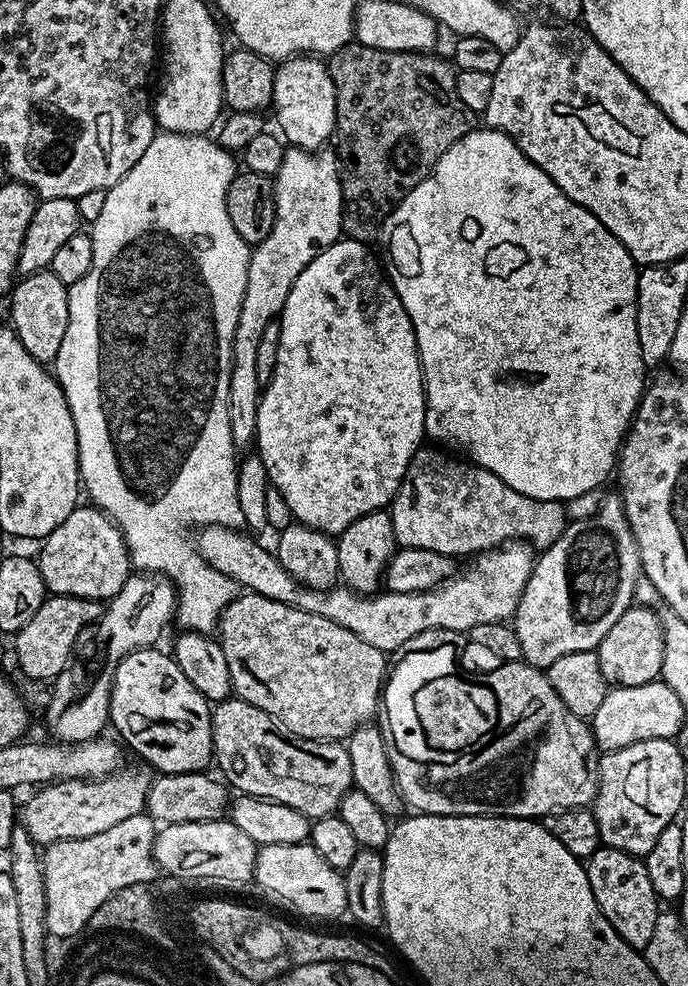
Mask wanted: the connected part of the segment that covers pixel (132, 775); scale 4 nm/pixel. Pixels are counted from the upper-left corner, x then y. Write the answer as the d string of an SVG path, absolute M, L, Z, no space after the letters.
M122 768L100 780L65 780L43 785L22 810L22 823L38 846L47 846L56 840L86 838L110 830L125 818L141 815L147 807L151 773Z

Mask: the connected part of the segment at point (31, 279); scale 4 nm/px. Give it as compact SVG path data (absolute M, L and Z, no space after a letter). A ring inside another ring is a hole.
M51 270L29 272L17 279L16 286L10 293L11 300L10 327L22 342L22 346L26 346L26 354L30 354L30 358L42 365L51 365L62 346L62 338L66 338L66 322L70 322L68 285Z

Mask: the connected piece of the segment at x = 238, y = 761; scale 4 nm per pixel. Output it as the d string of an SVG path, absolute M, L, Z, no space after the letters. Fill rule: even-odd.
M239 698L221 700L212 708L212 750L215 767L220 767L219 775L233 789L236 787L237 793L256 796L259 800L273 800L310 818L333 815L339 809L342 798L354 788L350 754L343 743L295 736L266 714L266 710L258 710L258 706Z

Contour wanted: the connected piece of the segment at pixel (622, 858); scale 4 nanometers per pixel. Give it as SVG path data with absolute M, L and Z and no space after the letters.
M601 846L594 850L592 856L587 857L586 867L590 890L594 890L594 902L598 902L606 922L614 926L616 933L630 947L643 950L654 934L654 922L658 922L658 914L662 910L661 901L654 894L650 874L646 874L643 859L626 854L622 850Z

